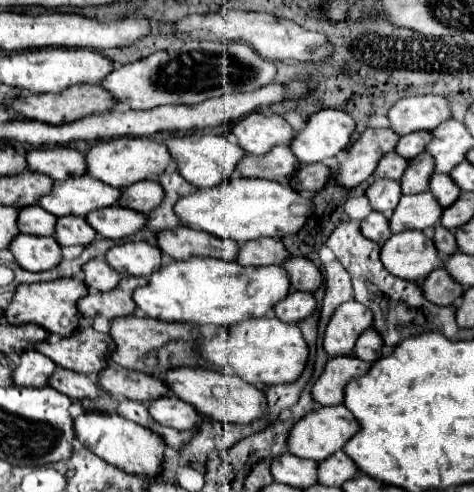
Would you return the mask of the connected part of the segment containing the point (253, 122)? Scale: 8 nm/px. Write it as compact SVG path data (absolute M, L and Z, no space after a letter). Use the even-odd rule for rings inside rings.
M253 112L235 122L233 134L245 152L257 156L267 154L273 146L279 144L287 146L295 138L295 130L283 120L283 116L265 112Z

